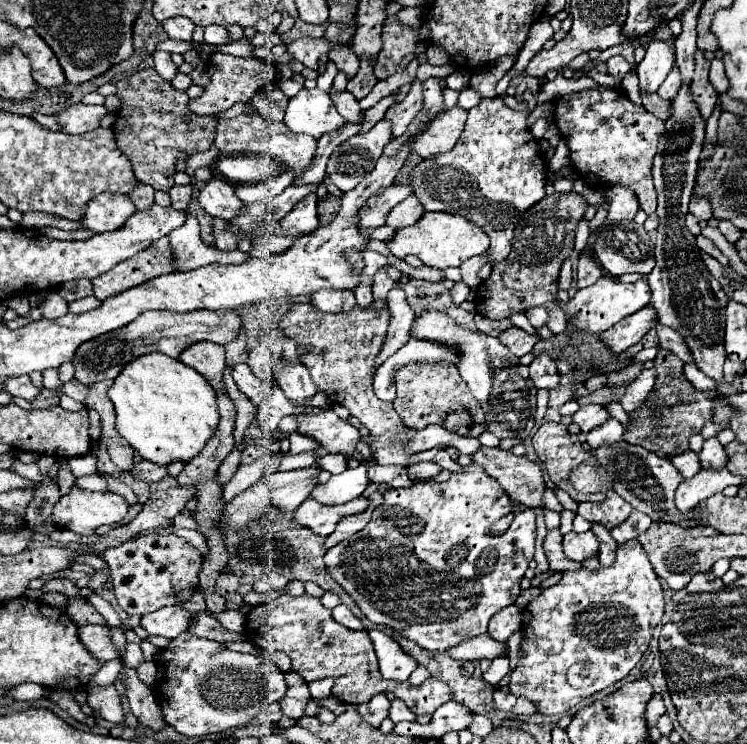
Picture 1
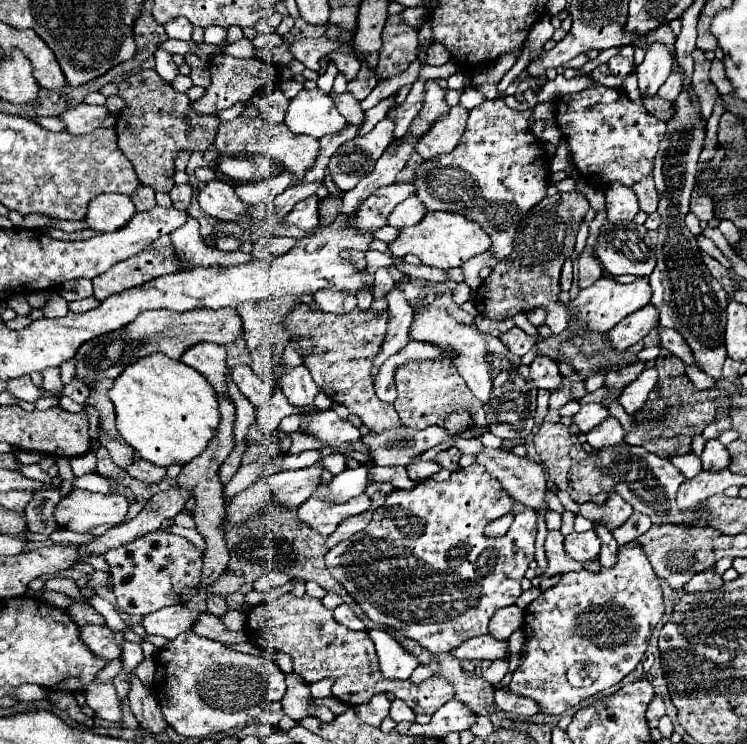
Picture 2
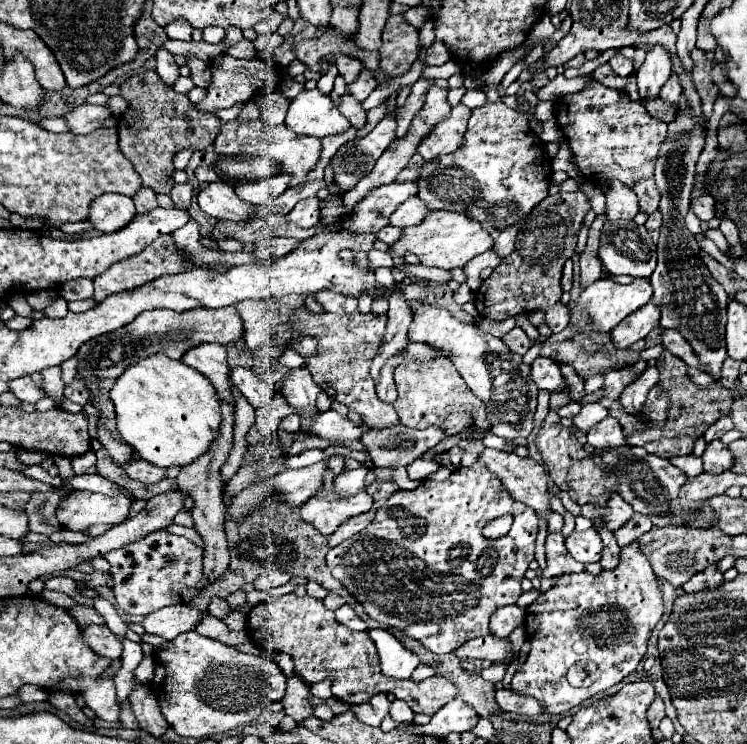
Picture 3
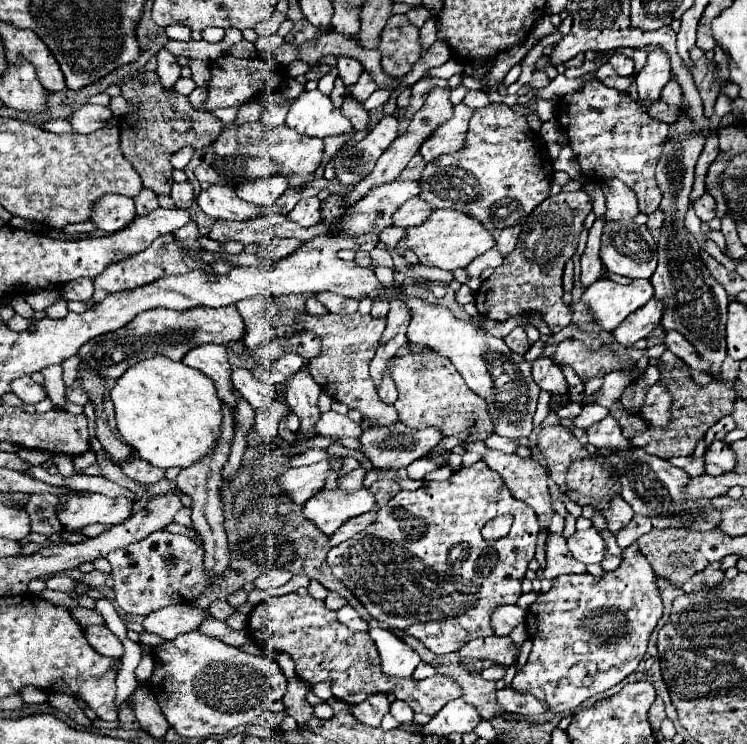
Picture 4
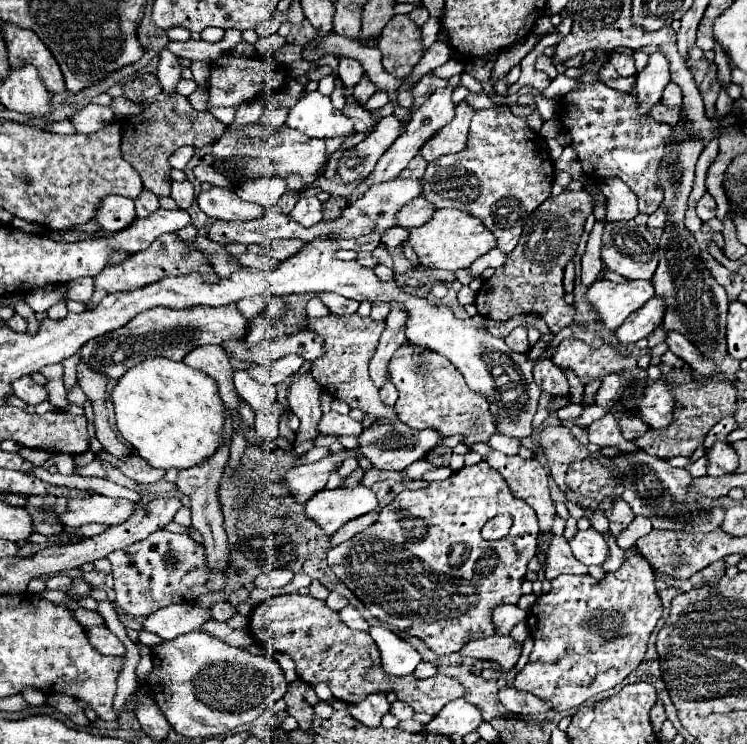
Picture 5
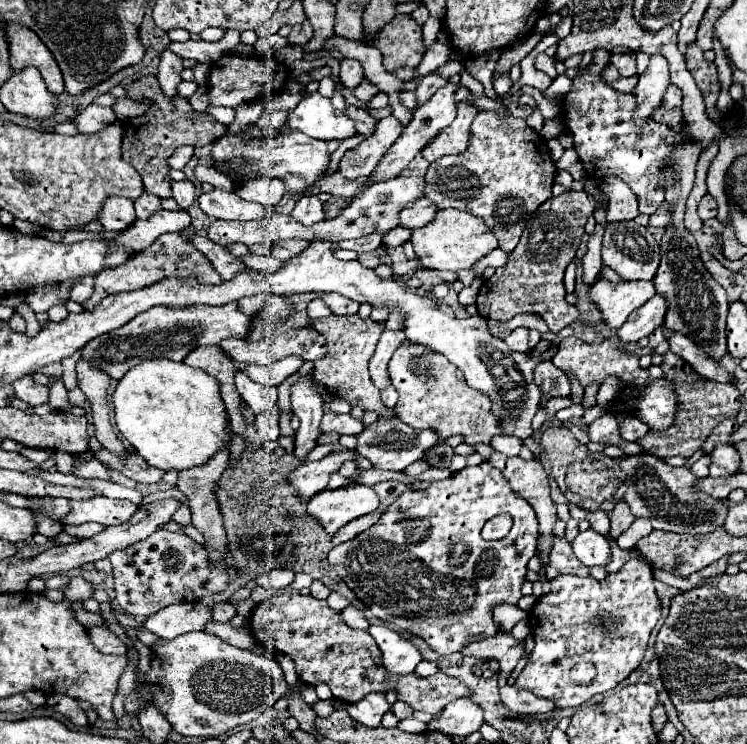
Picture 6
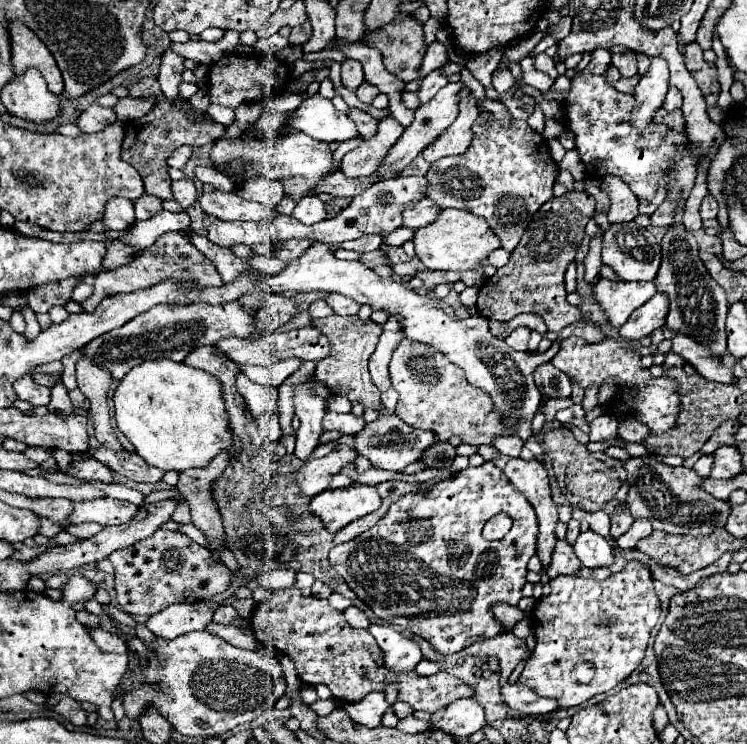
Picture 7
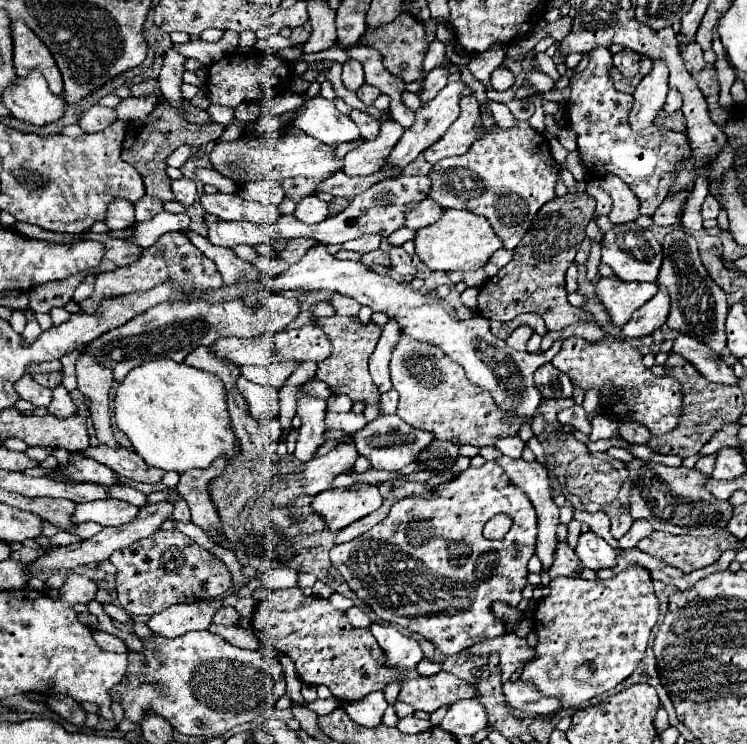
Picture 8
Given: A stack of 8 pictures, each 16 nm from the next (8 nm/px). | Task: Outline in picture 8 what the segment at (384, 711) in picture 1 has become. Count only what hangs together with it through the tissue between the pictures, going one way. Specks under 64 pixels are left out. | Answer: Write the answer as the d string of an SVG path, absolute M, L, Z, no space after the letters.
M372 692L364 700L358 700L356 704L344 704L344 710L348 716L366 728L376 728L382 722L382 714L388 708L388 702L384 700L384 692Z

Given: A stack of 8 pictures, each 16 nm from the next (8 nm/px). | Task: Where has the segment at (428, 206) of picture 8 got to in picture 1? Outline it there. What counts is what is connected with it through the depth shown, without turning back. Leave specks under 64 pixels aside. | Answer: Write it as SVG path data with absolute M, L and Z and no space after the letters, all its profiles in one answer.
M412 194L406 200L402 200L400 204L396 204L396 208L392 208L392 212L388 212L386 226L390 226L390 228L410 226L416 220L420 220L422 214L424 214L424 208L420 206L420 202L416 200L416 196Z

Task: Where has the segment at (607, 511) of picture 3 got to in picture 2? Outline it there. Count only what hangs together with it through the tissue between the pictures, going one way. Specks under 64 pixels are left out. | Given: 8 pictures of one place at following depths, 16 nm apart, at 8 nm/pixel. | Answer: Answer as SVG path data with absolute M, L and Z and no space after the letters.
M608 492L608 498L604 500L604 504L584 502L584 504L580 504L578 514L590 522L604 524L608 530L614 530L630 518L632 508L628 502L624 502L620 496L616 496L616 492Z

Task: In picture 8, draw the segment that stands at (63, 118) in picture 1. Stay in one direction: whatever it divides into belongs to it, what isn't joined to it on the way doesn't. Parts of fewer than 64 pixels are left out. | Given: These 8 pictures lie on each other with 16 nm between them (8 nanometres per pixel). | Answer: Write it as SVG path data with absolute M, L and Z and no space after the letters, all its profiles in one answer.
M94 104L90 110L86 110L80 116L80 122L78 124L80 124L80 128L84 132L100 132L106 126L110 126L114 120L116 120L114 108L104 108L100 104Z

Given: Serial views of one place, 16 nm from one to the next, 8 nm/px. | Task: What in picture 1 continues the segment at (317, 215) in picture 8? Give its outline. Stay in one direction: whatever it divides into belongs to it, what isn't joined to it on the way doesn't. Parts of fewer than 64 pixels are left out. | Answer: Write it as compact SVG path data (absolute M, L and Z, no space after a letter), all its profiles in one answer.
M316 192L308 194L304 200L300 200L300 202L280 220L280 228L282 228L284 232L288 232L288 230L298 230L298 232L302 232L302 234L316 230L316 228L318 228L316 202L318 202Z

